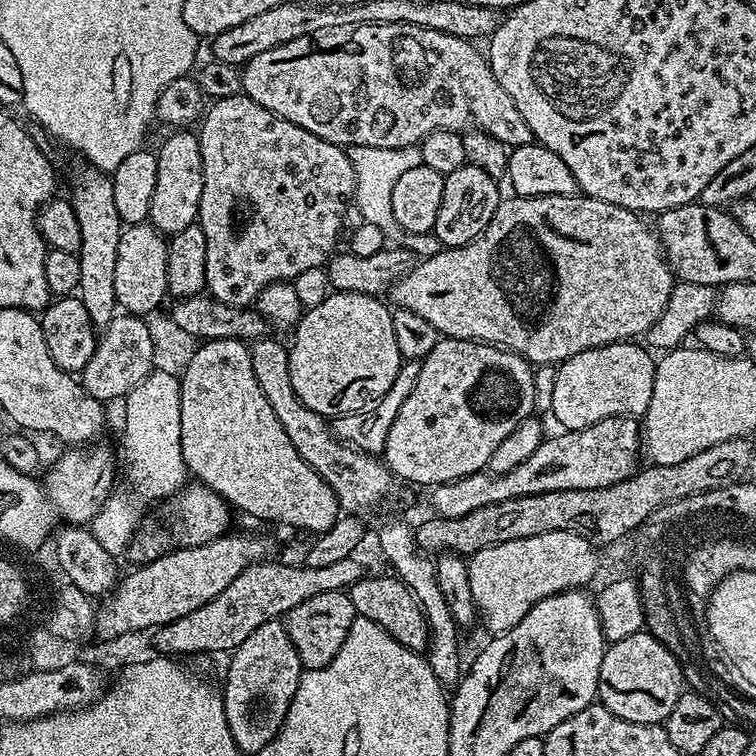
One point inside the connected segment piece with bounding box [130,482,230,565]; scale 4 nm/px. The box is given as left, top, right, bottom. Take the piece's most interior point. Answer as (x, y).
(196, 515)

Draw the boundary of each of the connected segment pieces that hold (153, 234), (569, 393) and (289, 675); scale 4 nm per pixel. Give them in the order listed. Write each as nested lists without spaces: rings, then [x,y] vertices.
[[[151,223],[130,224],[121,231],[118,263],[114,266],[114,294],[117,305],[125,313],[141,318],[157,311],[168,296],[166,254],[168,240]]]
[[[636,342],[607,344],[601,348],[582,350],[582,354],[574,354],[569,360],[555,369],[556,381],[552,384],[552,416],[567,431],[582,431],[592,423],[600,422],[611,416],[628,416],[640,418],[650,406],[650,398],[654,390],[654,374],[656,360],[647,347],[639,348]]]
[[[280,620],[258,626],[229,660],[232,661],[224,676],[224,692],[222,688],[226,726],[230,726],[230,738],[234,738],[241,753],[254,754],[273,740],[283,726],[298,690],[302,665]]]

